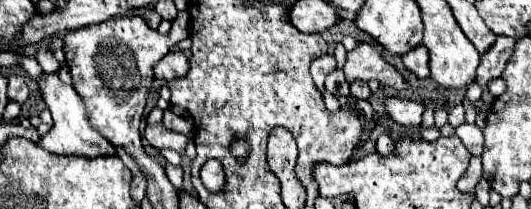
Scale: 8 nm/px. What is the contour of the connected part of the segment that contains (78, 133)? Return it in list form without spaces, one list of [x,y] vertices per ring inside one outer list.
[[[50,73],[38,81],[38,87],[42,91],[42,97],[46,97],[46,105],[54,119],[52,129],[38,141],[42,149],[50,153],[60,153],[60,155],[82,155],[88,159],[94,159],[98,155],[116,155],[116,147],[98,131],[94,131],[94,127],[90,127],[90,119],[86,119],[82,97],[74,91],[72,85],[64,85],[56,73]]]

